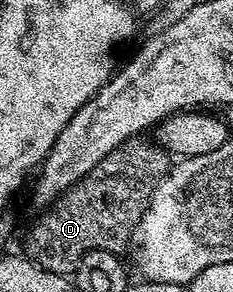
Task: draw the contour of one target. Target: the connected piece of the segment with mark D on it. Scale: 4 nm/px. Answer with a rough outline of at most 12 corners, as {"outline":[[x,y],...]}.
{"outline":[[116,147],[44,212],[27,255],[72,276],[134,242],[171,156]]}

